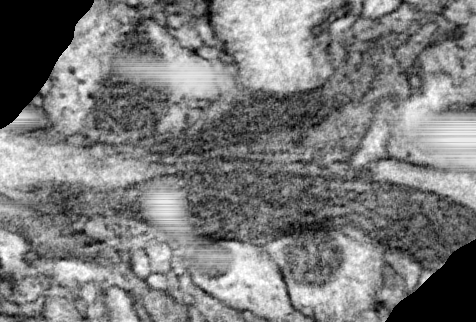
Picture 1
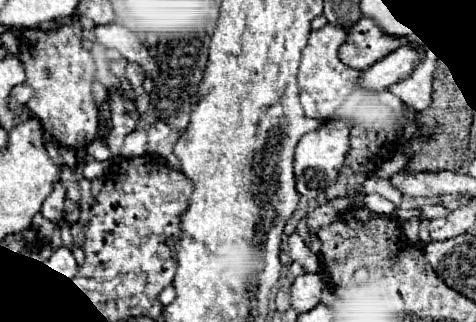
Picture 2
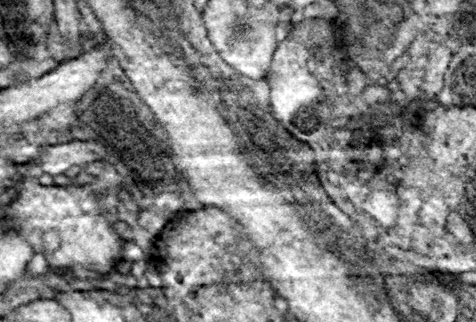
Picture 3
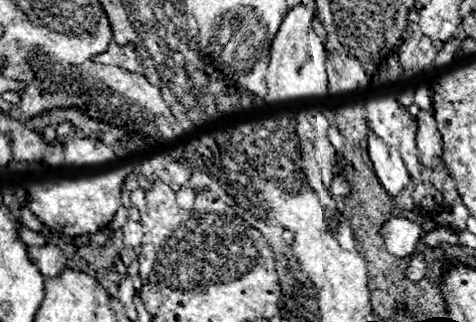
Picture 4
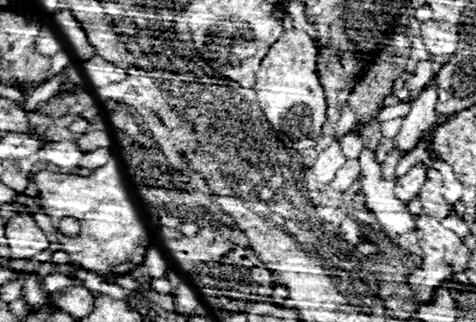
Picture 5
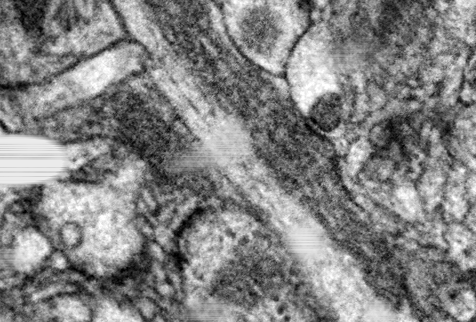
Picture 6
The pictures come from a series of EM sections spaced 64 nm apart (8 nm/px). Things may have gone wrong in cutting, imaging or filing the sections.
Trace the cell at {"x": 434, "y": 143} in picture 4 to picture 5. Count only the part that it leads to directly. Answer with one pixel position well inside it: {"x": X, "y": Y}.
{"x": 432, "y": 205}

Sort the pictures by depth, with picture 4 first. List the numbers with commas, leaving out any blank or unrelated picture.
4, 1, 5, 6, 3, 2

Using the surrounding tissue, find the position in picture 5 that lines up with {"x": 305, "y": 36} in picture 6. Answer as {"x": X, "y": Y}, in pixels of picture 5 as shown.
{"x": 277, "y": 45}

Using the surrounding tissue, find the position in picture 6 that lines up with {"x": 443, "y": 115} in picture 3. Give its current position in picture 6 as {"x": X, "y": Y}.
{"x": 462, "y": 111}

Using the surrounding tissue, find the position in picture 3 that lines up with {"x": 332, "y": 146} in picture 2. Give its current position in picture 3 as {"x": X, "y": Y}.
{"x": 296, "y": 85}

